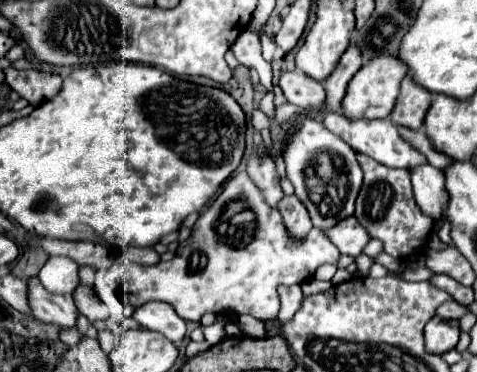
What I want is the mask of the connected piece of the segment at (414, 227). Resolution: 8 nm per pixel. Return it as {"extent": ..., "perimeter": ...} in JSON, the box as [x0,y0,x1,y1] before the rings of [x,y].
{"extent":[355,155,434,259],"perimeter":[[[357,155],[357,161],[365,175],[359,197],[355,201],[357,221],[367,229],[369,237],[379,239],[383,243],[383,251],[387,255],[397,259],[409,259],[421,255],[434,230],[434,221],[417,207],[409,171],[375,163],[375,159],[367,155]]]}

